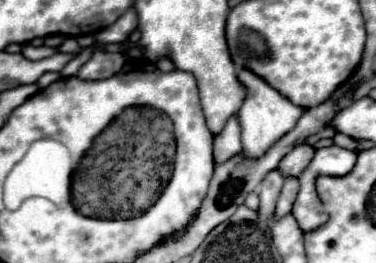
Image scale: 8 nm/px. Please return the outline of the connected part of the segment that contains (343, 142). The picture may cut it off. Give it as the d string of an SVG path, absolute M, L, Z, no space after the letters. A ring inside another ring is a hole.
M336 134L332 140L334 140L334 144L336 144L336 146L348 148L348 150L352 150L356 153L360 151L359 142L354 138L350 138L350 136L346 136L346 134Z

